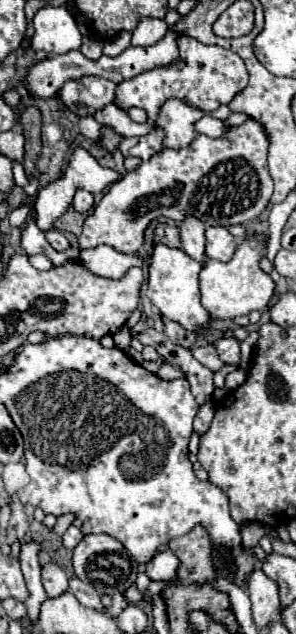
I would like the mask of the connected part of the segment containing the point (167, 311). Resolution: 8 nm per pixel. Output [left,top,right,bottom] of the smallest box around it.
[146,244,210,332]

